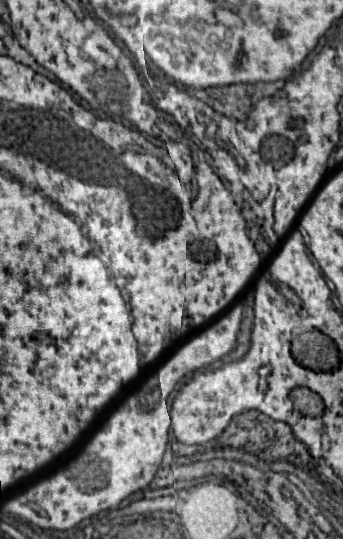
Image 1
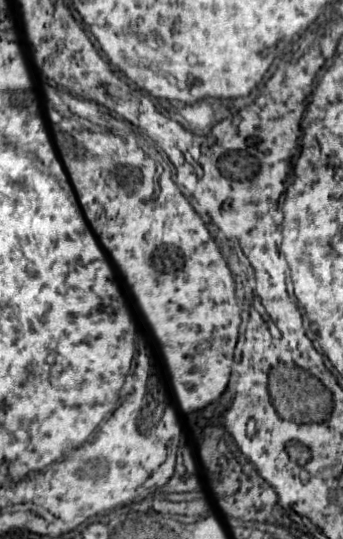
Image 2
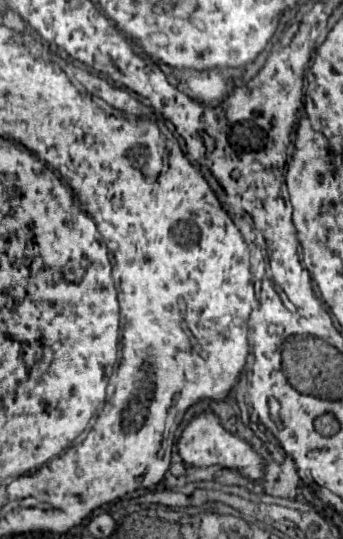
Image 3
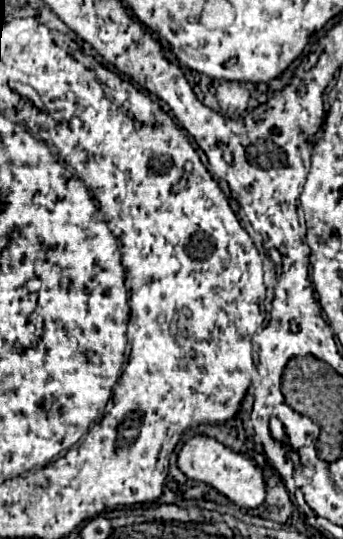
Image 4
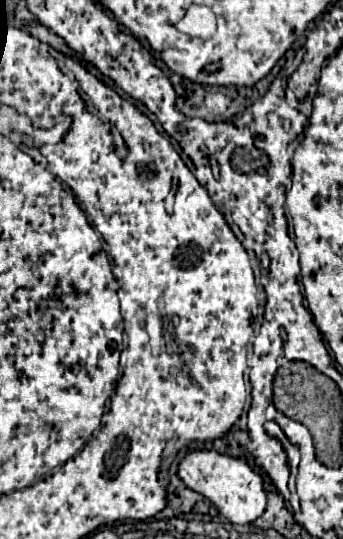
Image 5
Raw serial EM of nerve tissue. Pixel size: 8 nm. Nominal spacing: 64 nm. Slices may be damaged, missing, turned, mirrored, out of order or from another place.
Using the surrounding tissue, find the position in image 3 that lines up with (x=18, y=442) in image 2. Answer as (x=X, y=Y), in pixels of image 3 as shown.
(x=18, y=434)

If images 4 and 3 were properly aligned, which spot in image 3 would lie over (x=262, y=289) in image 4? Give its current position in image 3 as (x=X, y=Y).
(x=253, y=272)

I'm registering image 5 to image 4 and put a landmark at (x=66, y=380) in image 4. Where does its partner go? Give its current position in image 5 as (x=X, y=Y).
(x=58, y=392)

